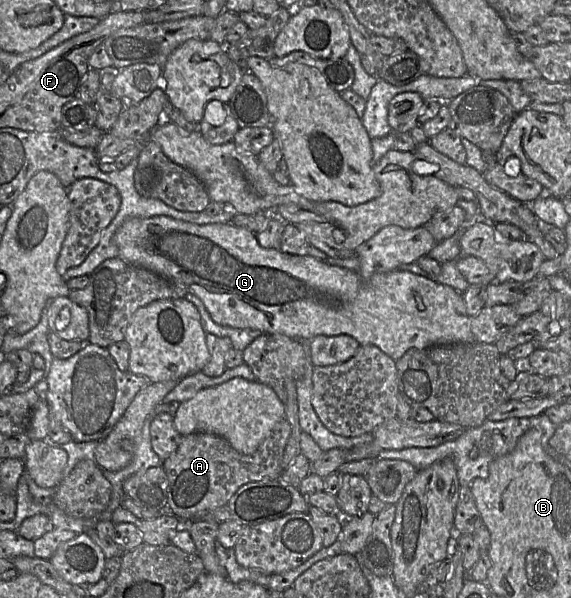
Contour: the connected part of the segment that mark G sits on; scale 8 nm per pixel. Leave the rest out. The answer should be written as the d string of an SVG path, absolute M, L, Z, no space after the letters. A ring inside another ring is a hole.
M167 216L129 218L116 231L114 242L119 250L118 258L148 269L196 295L212 320L221 326L280 334L300 341L311 341L318 335L345 334L355 338L361 346L378 347L395 361L412 348L476 342L471 331L471 317L466 315L463 293L411 272L376 273L363 280L356 271L315 257L263 248L256 235L231 223L198 225Z

